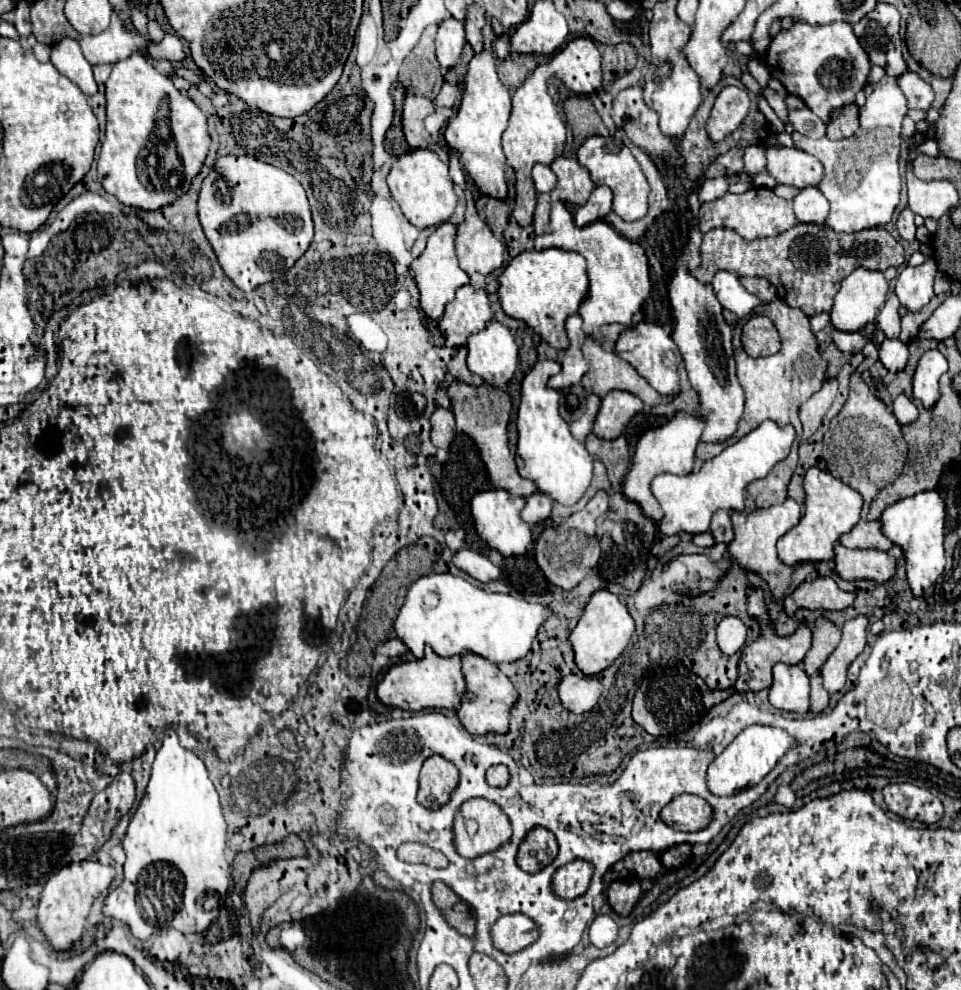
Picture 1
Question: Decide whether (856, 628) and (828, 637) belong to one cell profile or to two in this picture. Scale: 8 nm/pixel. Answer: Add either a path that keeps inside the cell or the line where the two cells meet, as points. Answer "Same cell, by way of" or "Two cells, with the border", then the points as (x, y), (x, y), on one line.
Two cells, with the border (820, 672), (823, 665), (828, 661), (829, 655), (835, 651), (837, 645), (841, 642), (842, 631), (840, 628)

